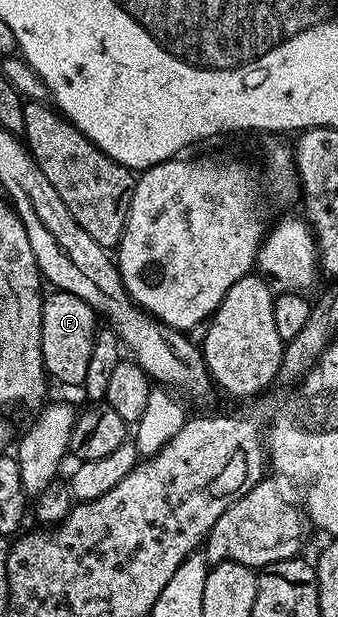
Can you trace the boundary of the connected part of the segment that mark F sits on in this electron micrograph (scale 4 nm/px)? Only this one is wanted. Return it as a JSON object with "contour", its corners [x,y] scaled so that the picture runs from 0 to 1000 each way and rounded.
{"contour":[[[151,472],[124,488],[124,592],[136,595],[136,608],[151,618],[175,616],[183,622],[251,624],[260,606],[260,579],[272,575],[272,554],[284,536],[284,507],[249,483],[225,483],[225,476]]]}

